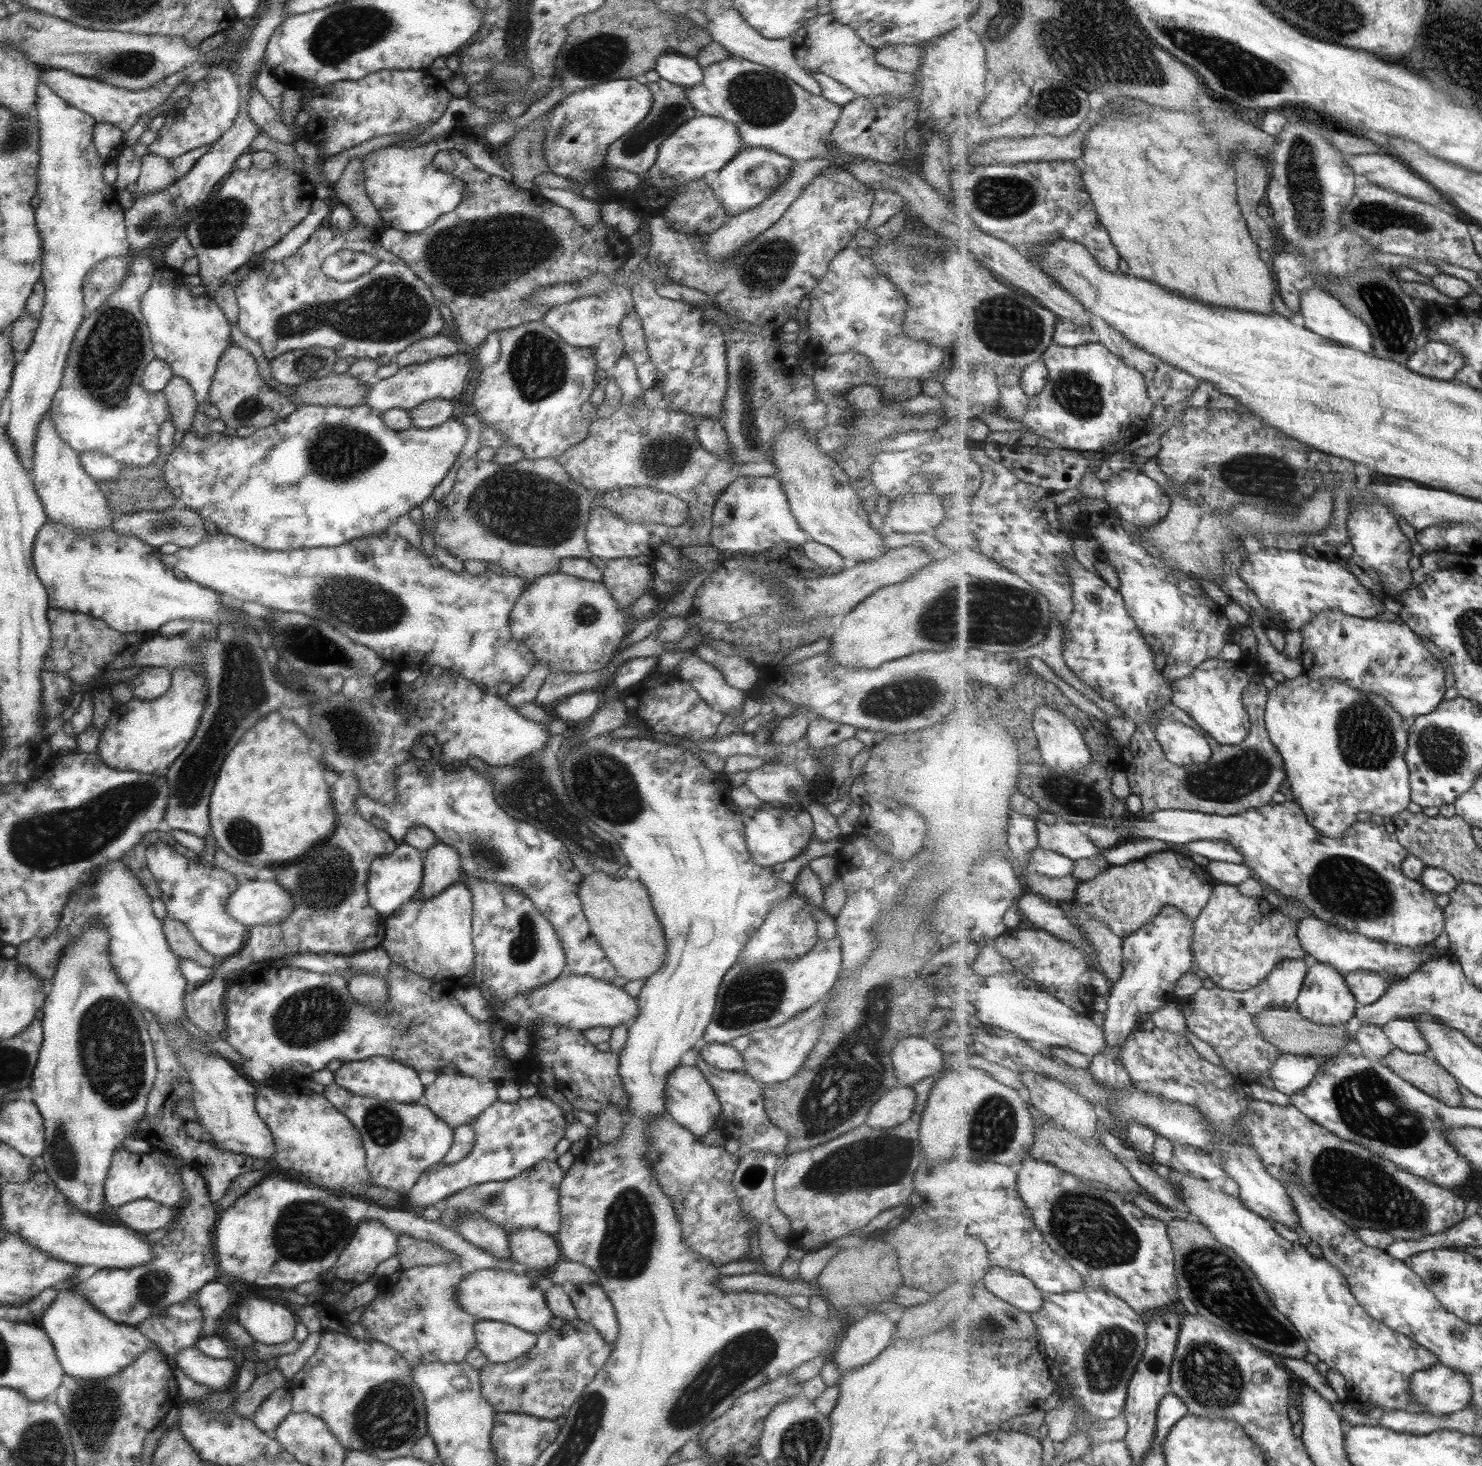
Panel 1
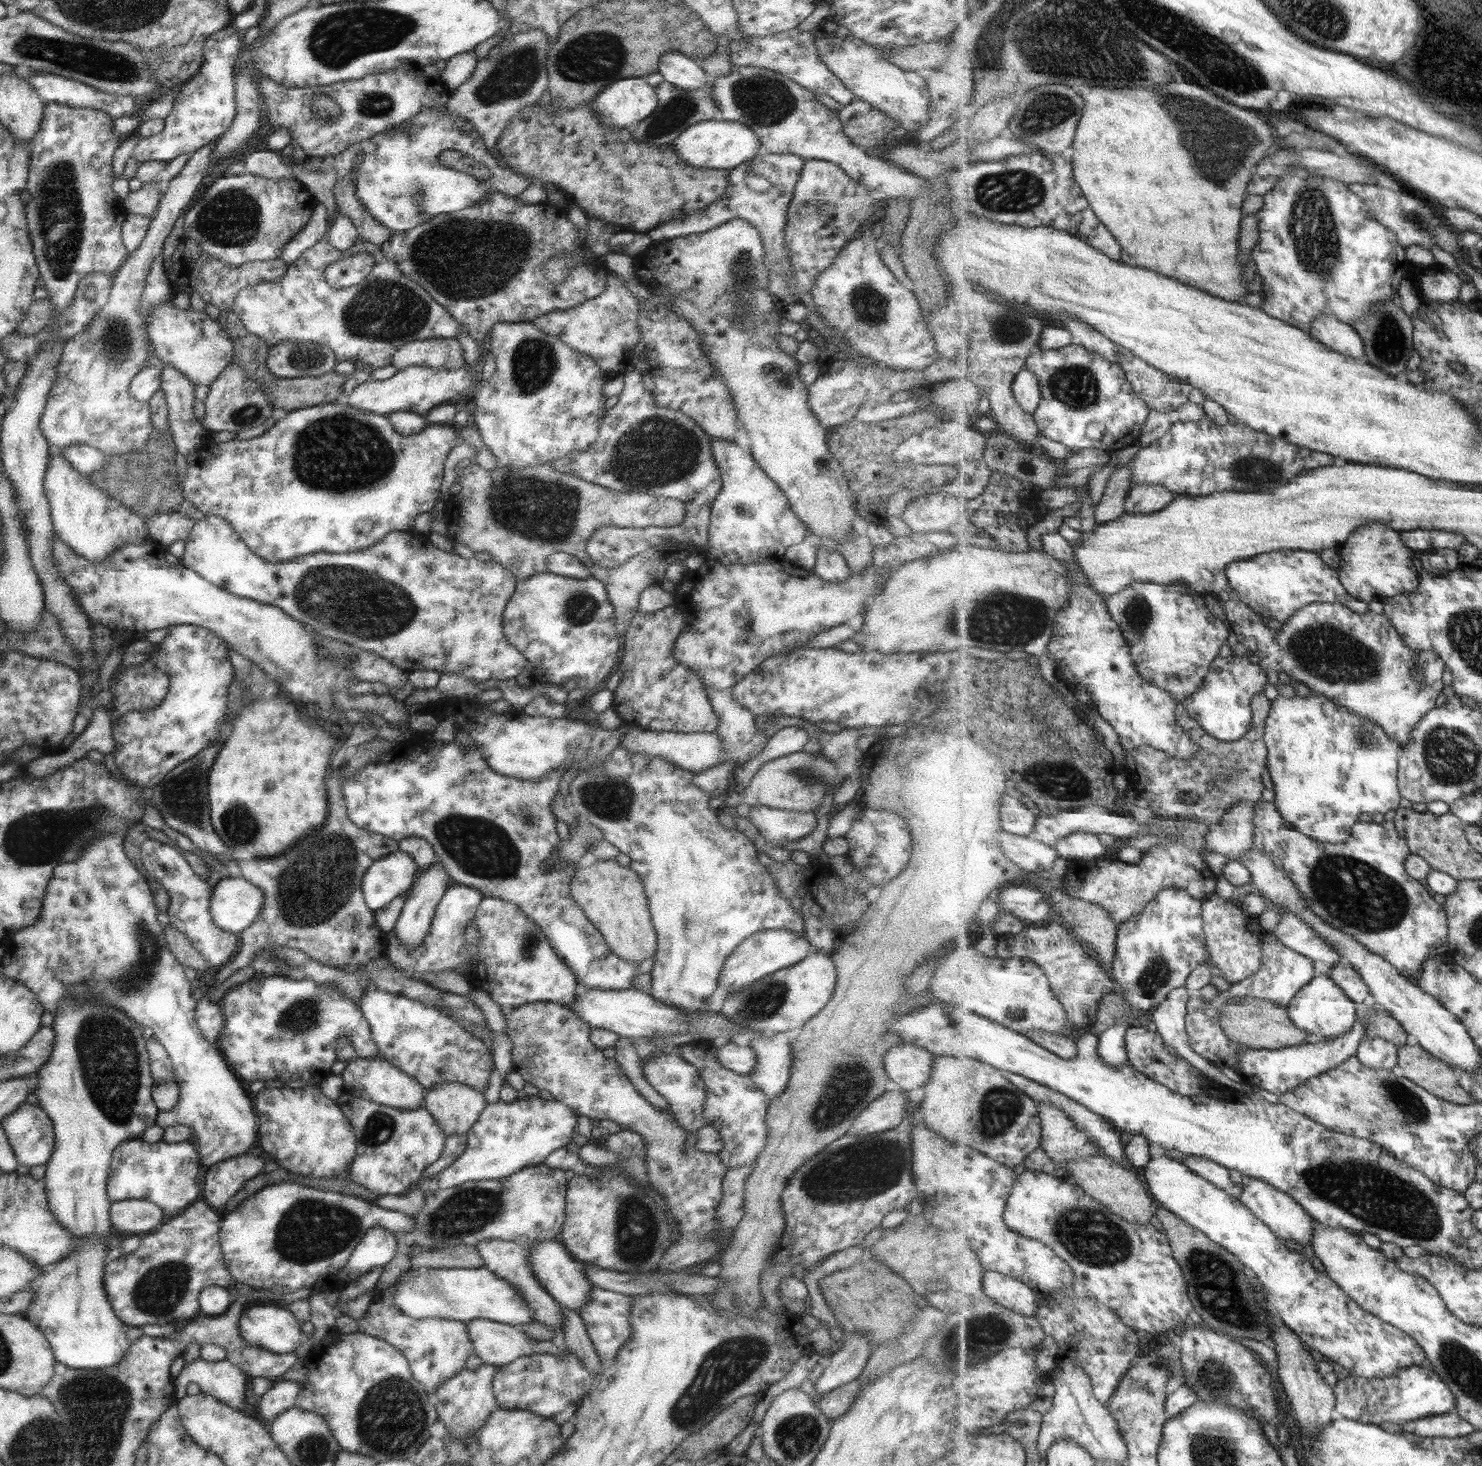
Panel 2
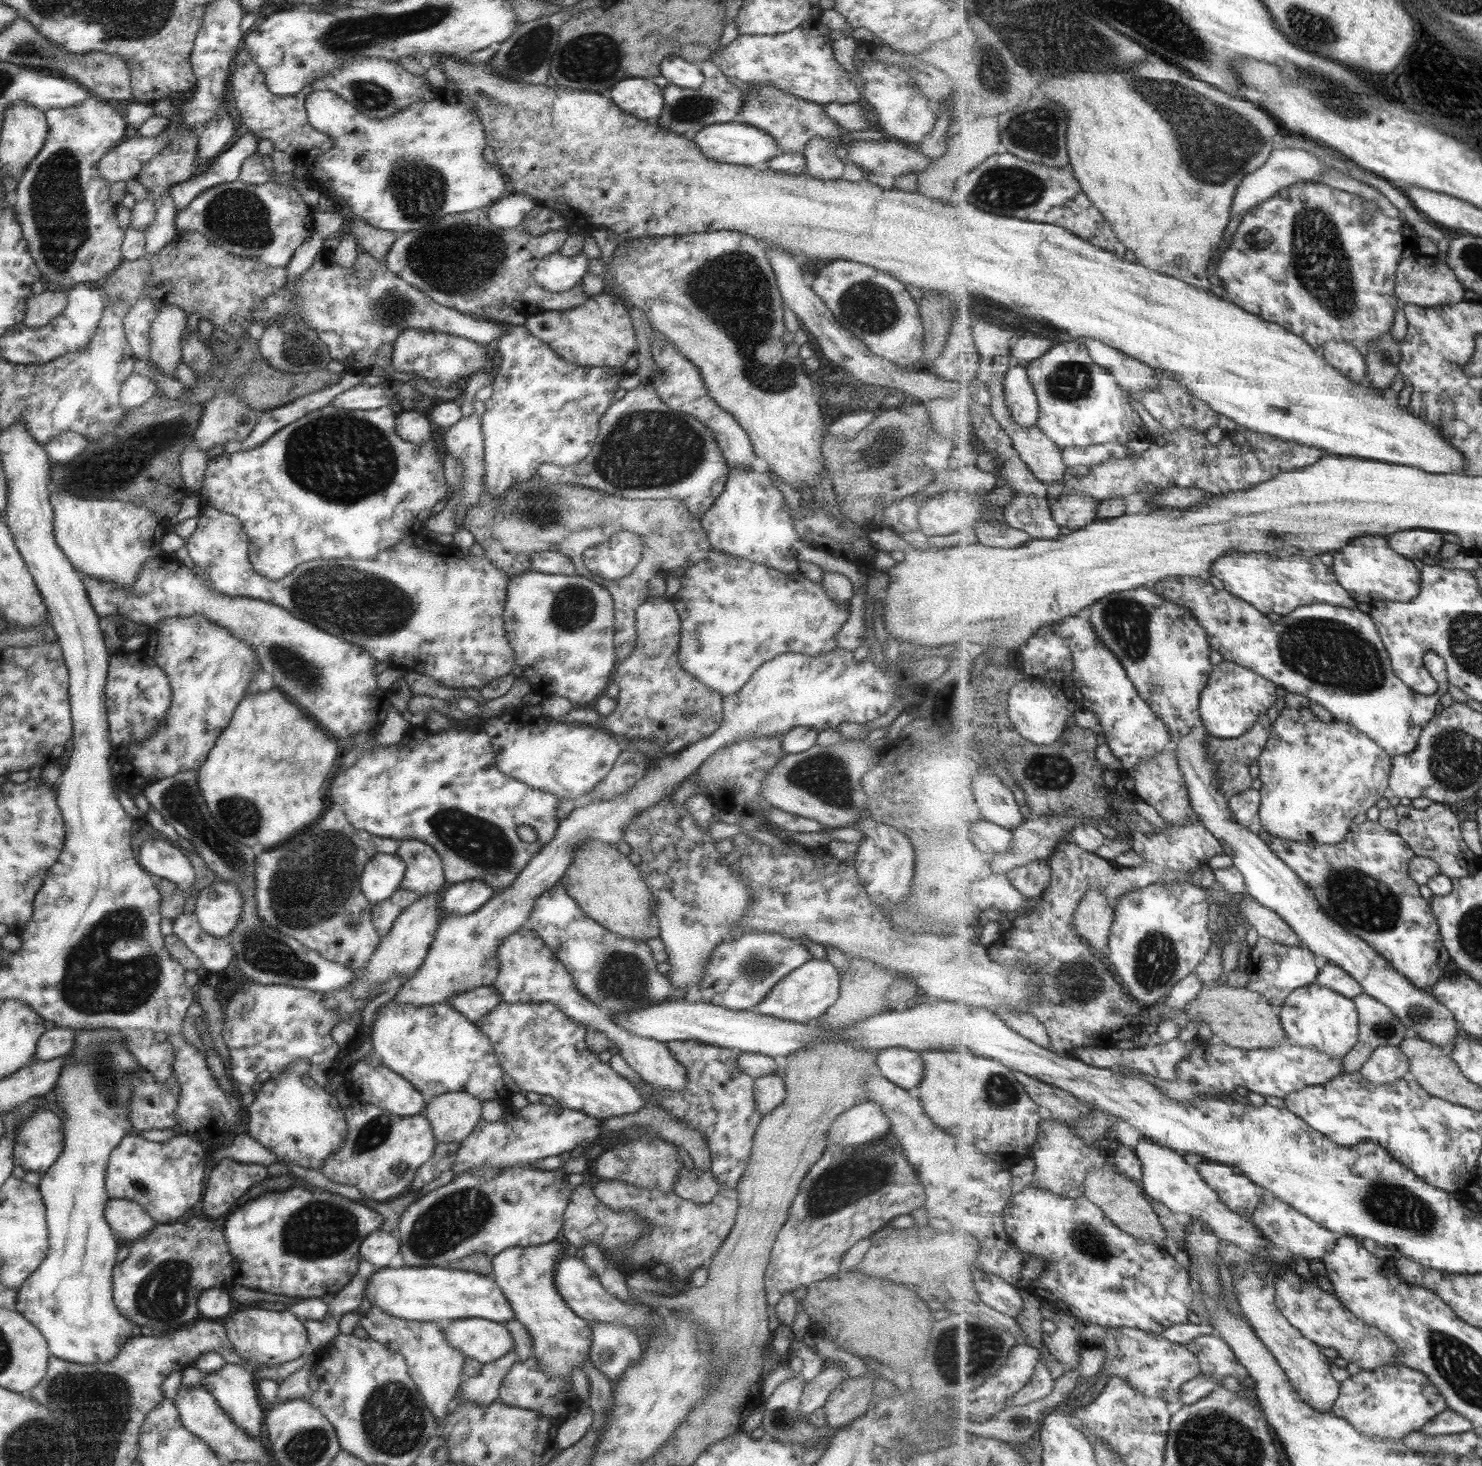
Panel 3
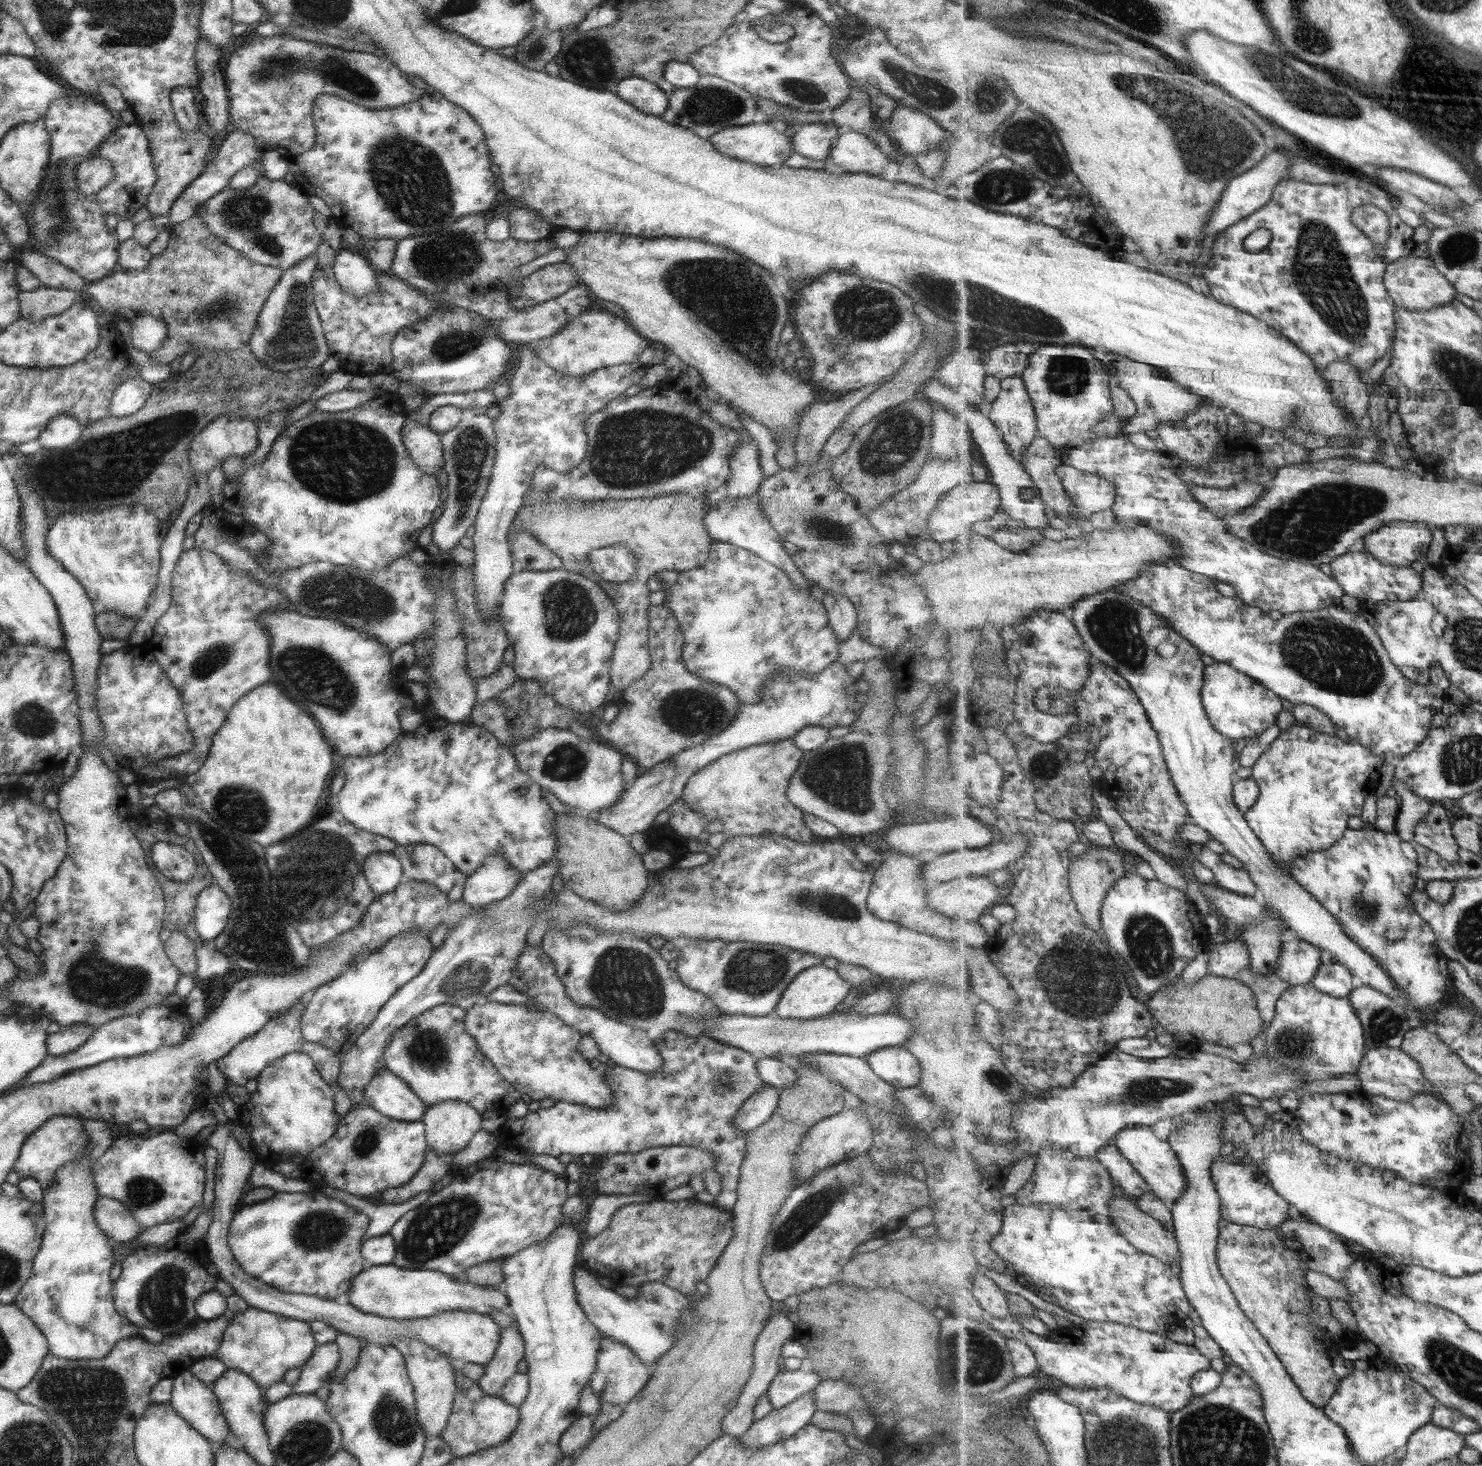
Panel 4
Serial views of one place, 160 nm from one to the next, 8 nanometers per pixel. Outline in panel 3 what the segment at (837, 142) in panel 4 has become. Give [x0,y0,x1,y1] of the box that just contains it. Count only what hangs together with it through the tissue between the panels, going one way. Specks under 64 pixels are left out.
[845,139,931,189]

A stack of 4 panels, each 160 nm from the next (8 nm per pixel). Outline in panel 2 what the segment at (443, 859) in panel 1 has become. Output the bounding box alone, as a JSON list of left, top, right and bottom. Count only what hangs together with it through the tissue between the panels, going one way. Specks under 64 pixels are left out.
[391,860,452,948]

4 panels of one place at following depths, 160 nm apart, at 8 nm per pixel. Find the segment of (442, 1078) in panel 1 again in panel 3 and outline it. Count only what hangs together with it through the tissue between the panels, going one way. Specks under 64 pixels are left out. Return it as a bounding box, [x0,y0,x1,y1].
[423,1093,481,1143]

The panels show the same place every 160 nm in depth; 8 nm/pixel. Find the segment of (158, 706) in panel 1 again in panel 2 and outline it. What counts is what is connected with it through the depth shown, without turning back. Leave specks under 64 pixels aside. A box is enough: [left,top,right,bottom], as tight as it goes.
[111,624,234,791]

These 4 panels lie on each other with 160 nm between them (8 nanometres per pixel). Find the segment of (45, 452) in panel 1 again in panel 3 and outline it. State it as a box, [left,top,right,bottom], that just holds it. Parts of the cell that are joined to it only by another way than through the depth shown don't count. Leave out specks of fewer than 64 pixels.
[49,492,160,589]

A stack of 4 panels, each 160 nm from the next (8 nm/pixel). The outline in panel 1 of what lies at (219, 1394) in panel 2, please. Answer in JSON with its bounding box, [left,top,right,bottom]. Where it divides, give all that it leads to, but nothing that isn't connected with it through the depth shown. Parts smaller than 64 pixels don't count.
[172,1346,236,1393]

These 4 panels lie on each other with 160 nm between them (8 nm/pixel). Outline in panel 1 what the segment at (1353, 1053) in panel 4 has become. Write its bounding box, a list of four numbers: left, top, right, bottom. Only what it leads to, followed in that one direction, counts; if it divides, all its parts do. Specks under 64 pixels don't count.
[1295,961,1358,1026]

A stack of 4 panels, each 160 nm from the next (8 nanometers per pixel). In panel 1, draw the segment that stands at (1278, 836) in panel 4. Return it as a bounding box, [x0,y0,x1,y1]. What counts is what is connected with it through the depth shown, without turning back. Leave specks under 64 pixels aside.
[1266,672,1412,838]

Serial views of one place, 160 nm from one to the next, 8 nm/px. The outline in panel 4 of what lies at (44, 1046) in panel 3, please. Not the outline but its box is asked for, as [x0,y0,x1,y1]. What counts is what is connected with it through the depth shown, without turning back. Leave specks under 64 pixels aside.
[45,1024,94,1057]

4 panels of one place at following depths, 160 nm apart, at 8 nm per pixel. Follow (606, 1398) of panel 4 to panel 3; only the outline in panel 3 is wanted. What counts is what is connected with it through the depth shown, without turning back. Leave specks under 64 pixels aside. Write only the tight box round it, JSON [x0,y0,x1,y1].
[588,1322,643,1386]

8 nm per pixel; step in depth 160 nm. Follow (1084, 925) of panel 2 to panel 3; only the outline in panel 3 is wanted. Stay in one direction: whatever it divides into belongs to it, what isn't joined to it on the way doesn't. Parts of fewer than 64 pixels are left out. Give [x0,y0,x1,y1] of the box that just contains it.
[1075,889,1115,954]

